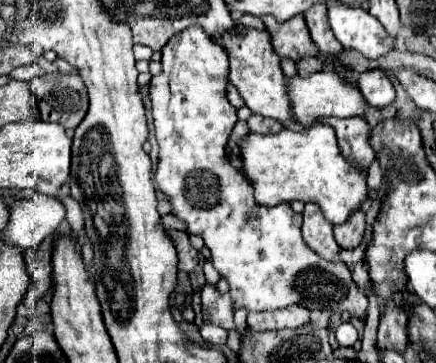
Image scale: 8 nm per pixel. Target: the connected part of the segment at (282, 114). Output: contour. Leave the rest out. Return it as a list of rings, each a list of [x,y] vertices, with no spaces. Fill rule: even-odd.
[[[236,25],[234,31],[230,31],[222,37],[222,43],[224,43],[228,57],[230,57],[228,81],[232,85],[236,85],[236,89],[240,91],[242,99],[252,109],[252,113],[266,115],[270,119],[282,121],[286,129],[304,131],[306,125],[296,123],[296,119],[292,119],[286,77],[280,69],[280,57],[276,55],[276,51],[272,47],[272,37],[268,35],[268,31],[258,31],[258,29],[250,29],[244,25]]]

